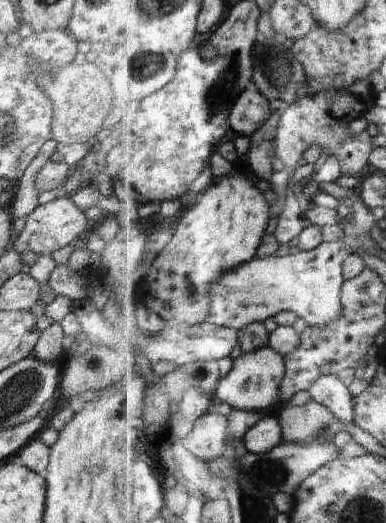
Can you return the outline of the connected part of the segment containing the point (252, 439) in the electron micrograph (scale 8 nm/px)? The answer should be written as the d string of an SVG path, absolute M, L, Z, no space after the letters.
M264 417L257 425L248 432L245 438L246 446L250 452L267 453L284 443L285 434L280 417Z

